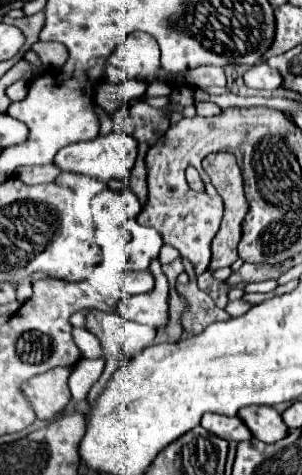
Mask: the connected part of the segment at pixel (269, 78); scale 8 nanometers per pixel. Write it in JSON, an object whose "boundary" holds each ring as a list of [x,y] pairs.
{"boundary":[[[265,62],[261,66],[251,68],[245,74],[245,84],[251,88],[257,88],[257,90],[277,90],[283,86],[281,74],[273,68],[269,68]]]}

